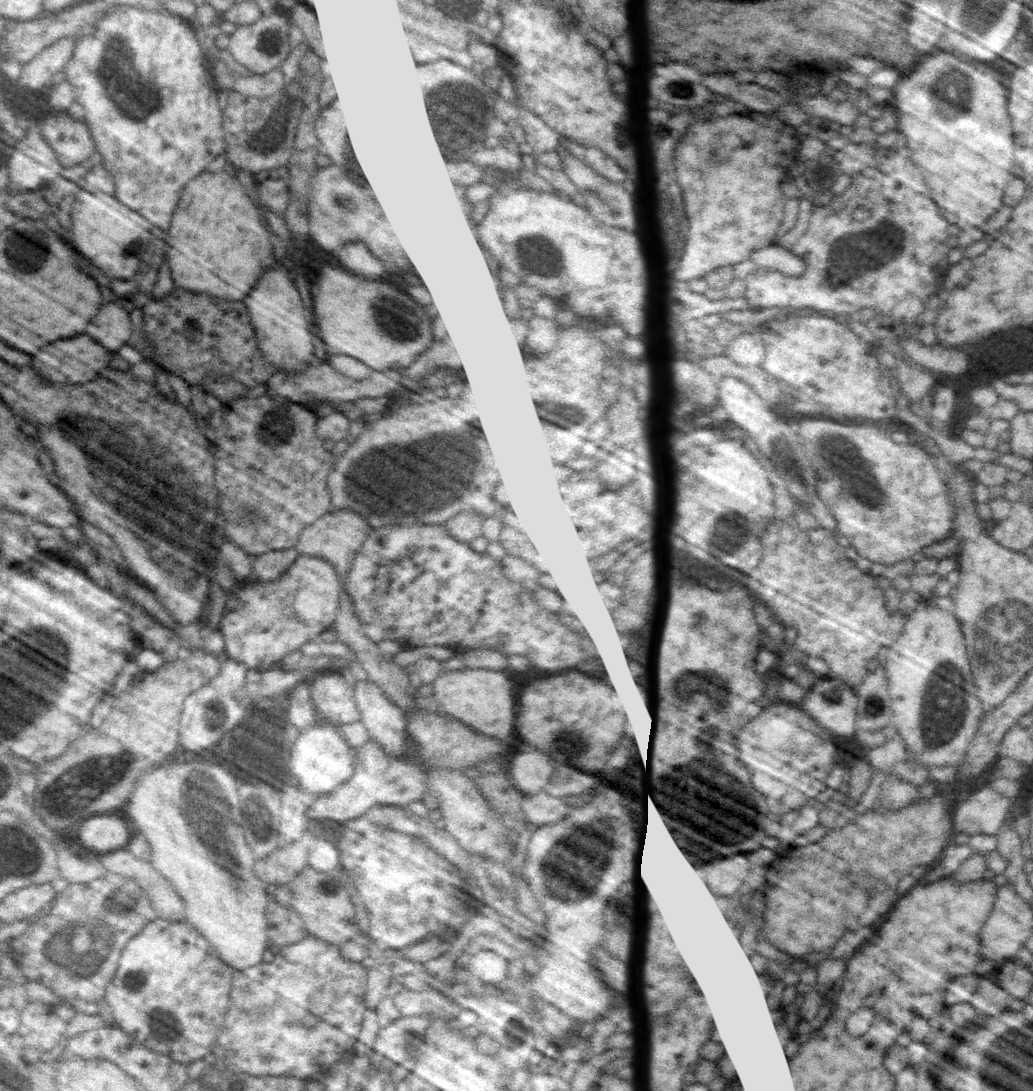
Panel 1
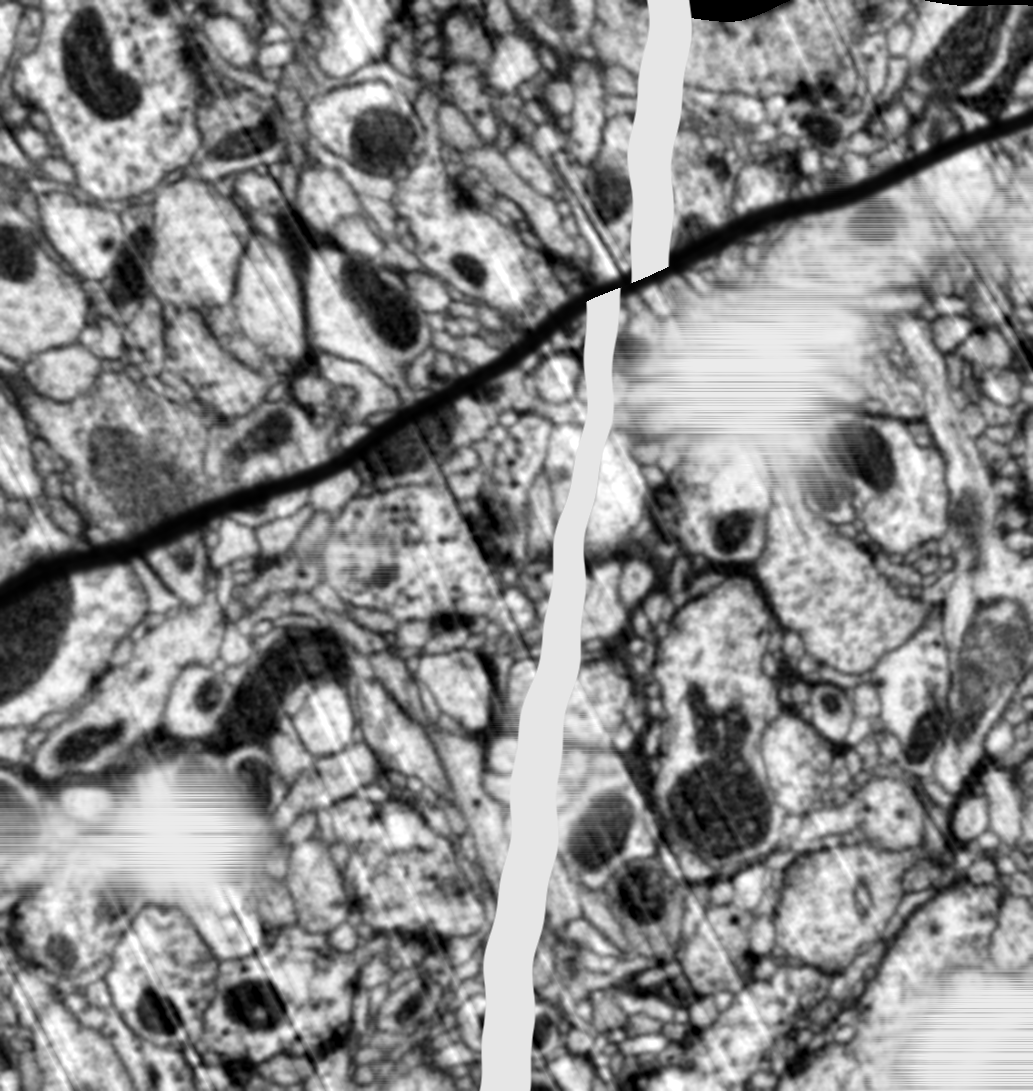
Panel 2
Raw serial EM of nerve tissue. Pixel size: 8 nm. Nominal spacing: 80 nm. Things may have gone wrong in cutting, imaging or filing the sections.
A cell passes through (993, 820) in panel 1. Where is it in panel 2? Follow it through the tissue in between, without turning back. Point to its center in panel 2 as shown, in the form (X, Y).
(970, 819)

